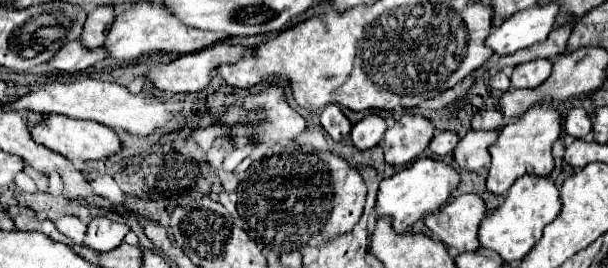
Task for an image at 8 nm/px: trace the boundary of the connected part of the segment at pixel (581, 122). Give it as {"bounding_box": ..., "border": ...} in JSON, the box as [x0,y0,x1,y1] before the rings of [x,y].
{"bounding_box":[564,107,592,139],"border":[[[584,107],[570,109],[568,115],[566,115],[564,129],[566,129],[568,135],[572,135],[572,137],[576,137],[576,139],[582,139],[582,137],[586,137],[586,135],[592,131],[592,119],[590,119],[590,115],[586,113]]]}

